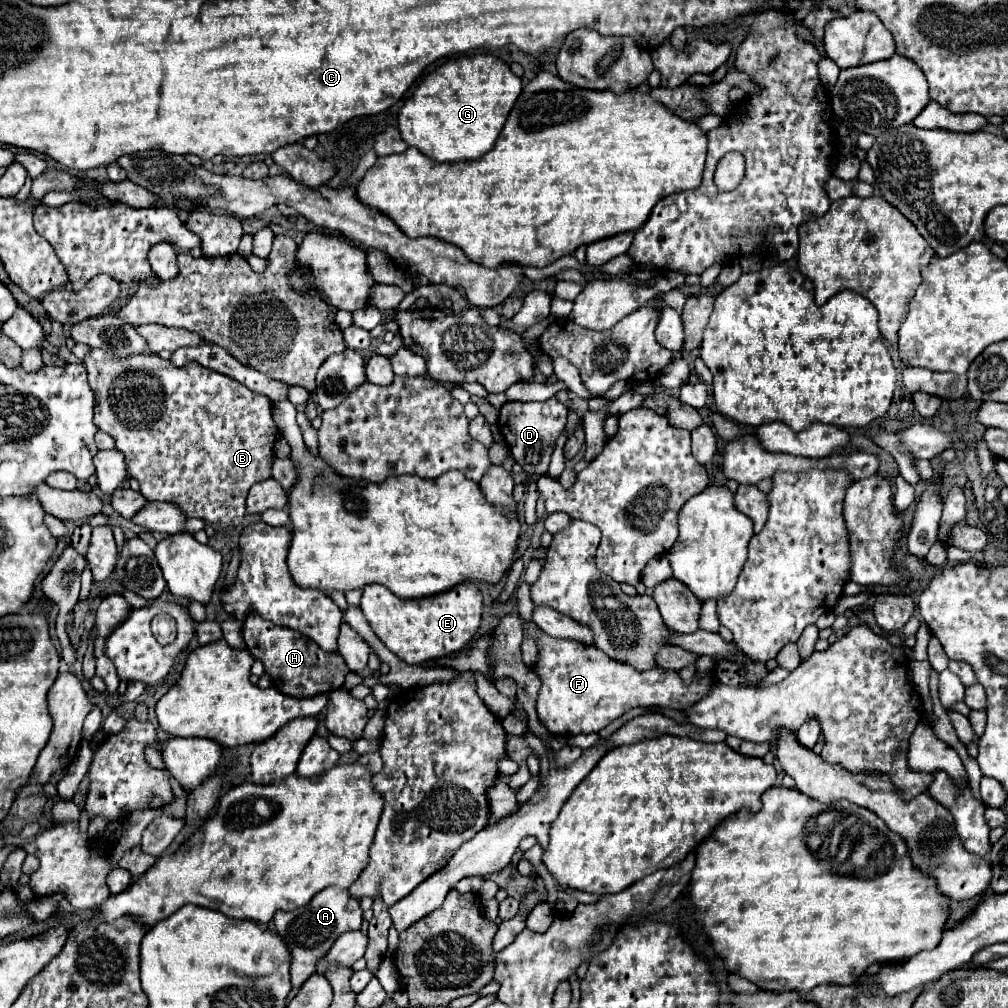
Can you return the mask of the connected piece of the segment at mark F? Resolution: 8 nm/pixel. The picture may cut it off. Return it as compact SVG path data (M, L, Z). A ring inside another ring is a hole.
M526 622L524 636L536 638L540 646L540 660L536 664L536 672L542 680L542 688L538 692L536 708L538 718L554 736L598 732L632 708L644 708L654 704L668 706L674 710L680 706L688 708L700 698L704 698L716 684L714 674L708 674L704 678L694 676L690 684L684 684L676 670L652 668L648 672L640 672L630 664L620 664L612 660L596 646L582 646L574 640L552 638L532 622Z

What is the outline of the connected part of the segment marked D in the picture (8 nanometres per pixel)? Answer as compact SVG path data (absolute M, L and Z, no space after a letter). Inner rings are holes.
M554 396L544 402L506 402L500 408L498 428L506 438L514 460L524 468L524 472L538 476L546 474L556 440L566 424L566 416L568 416L568 406L564 406Z

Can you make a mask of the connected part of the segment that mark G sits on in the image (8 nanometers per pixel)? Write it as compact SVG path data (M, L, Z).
M464 54L450 58L444 64L436 66L412 92L398 112L398 130L402 140L408 146L418 148L424 156L438 162L456 162L456 160L476 160L488 150L492 150L508 112L512 110L516 98L522 92L522 82L512 74L510 66L492 54Z

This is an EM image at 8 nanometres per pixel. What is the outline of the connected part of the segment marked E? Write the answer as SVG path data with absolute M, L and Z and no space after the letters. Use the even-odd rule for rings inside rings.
M474 582L454 586L450 592L442 592L430 598L402 600L380 584L364 588L360 608L382 644L400 656L408 664L424 664L434 658L458 652L472 640L480 626L482 616L482 594Z

